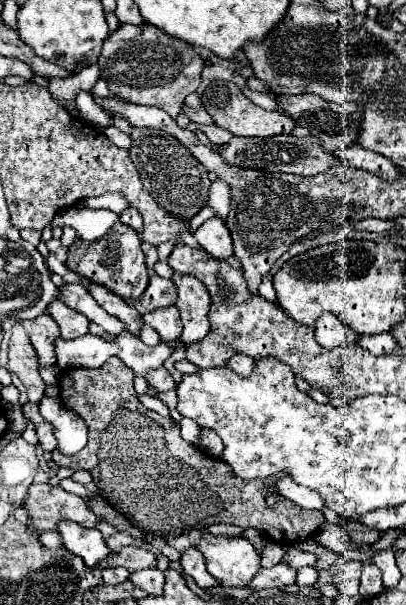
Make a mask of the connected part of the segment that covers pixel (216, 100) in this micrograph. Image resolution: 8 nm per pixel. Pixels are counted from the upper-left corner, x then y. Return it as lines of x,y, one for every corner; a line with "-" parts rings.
212,80
208,84
208,88
202,94
202,104
208,110
208,114
214,118
216,126
230,130
234,136
260,136
260,138
268,138
274,134
290,134
294,128
294,120
282,112
268,112
260,106
256,106
254,102
250,102
244,92
240,90
240,86
236,86
234,82
228,80

